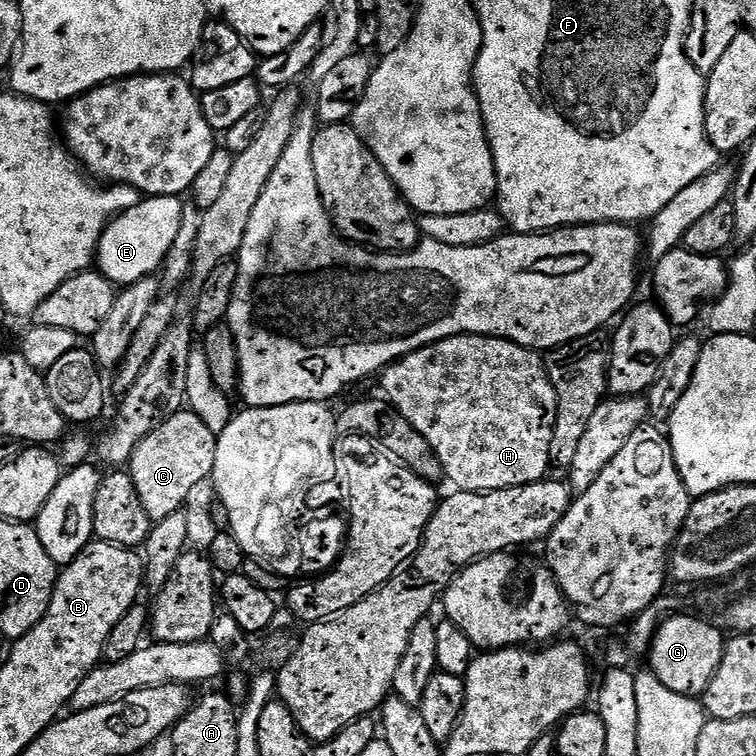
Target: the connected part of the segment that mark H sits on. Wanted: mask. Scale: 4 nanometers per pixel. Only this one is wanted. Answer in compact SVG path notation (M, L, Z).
M451 336L445 340L439 340L419 348L417 352L411 352L409 356L403 356L395 360L387 368L383 369L379 377L380 384L384 387L383 395L389 405L395 411L401 412L426 438L429 449L434 453L438 464L444 467L444 472L456 483L455 487L461 492L493 492L494 490L506 490L517 488L527 484L537 484L549 475L548 468L553 467L552 443L554 442L554 430L556 429L556 411L558 410L558 398L554 390L554 382L550 382L548 365L545 357L539 351L523 348L509 340L503 340L497 336Z

